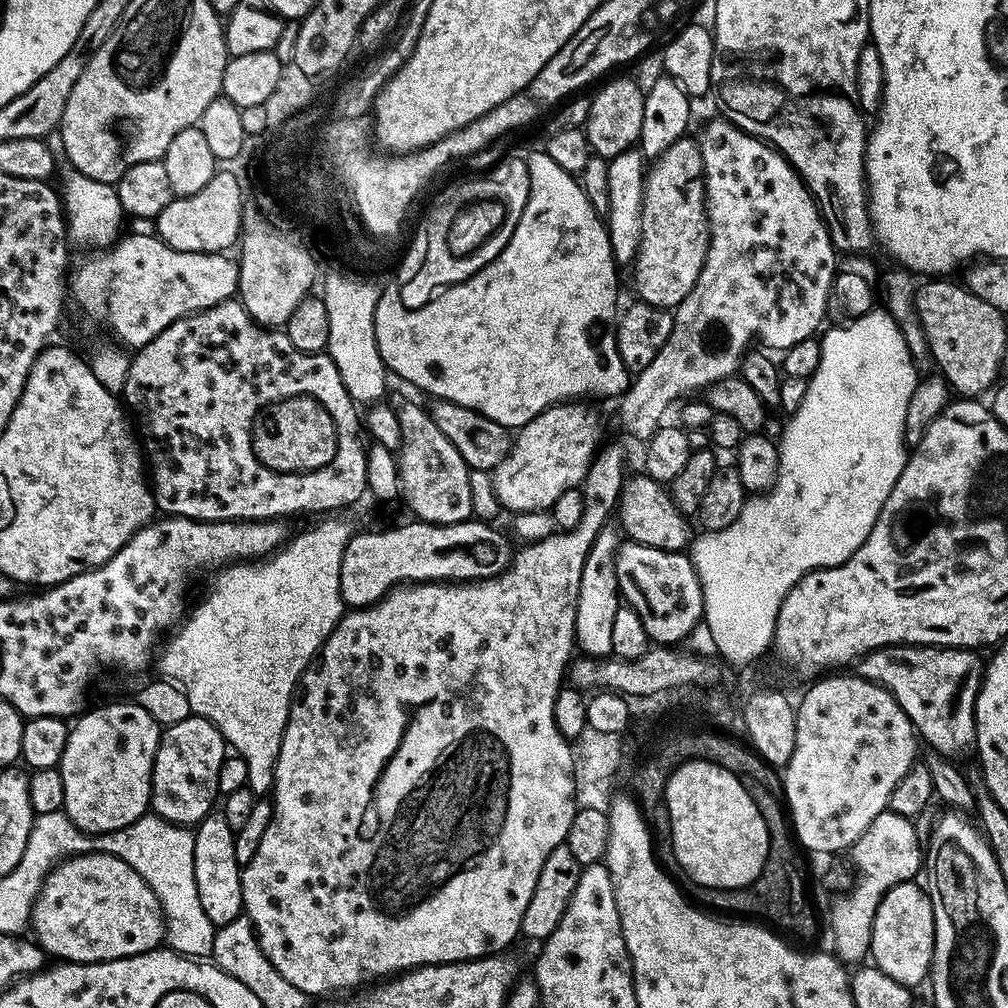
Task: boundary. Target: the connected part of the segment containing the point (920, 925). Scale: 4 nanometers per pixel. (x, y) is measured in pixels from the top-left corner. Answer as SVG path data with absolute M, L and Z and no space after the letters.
M909 882L886 890L874 914L870 949L871 963L880 968L882 974L894 978L894 982L902 982L910 989L929 979L936 941L932 897L928 895L927 887L920 885L919 888L918 885Z

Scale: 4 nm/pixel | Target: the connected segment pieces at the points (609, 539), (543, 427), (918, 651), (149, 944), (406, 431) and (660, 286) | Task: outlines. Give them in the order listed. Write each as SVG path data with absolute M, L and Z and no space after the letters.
M609 522L594 538L582 566L582 582L578 582L578 606L574 618L574 644L585 657L608 658L614 646L614 618L622 607L622 597L616 573L616 552L622 543L622 532L615 523Z
M561 402L547 408L530 422L526 422L515 433L512 448L506 454L504 461L491 470L494 494L498 494L501 509L521 512L548 512L558 502L558 497L566 494L566 490L580 488L587 481L588 468L601 447L600 416L592 408L587 408L584 402Z
M891 644L860 657L858 675L884 685L927 747L947 758L956 758L959 752L971 749L976 739L976 696L986 667L980 655L971 648Z
M108 852L87 855L63 860L44 879L30 921L36 943L49 957L74 964L121 960L161 947L166 936L164 911L142 874Z
M392 391L388 396L388 403L395 411L398 426L402 431L402 446L398 451L400 465L400 490L403 499L408 499L408 508L415 519L426 524L457 524L463 520L473 519L472 491L470 490L470 469L462 454L454 448L454 442L446 438L442 430L438 429L431 413L418 403L406 398L400 392Z
M685 138L655 157L644 177L642 242L634 265L635 295L650 306L674 310L694 290L711 237L704 198L702 150L695 139Z

